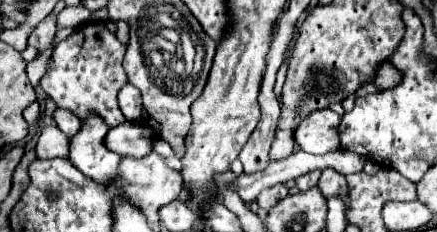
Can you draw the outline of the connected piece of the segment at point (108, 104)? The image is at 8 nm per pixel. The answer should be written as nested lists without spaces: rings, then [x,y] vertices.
[[[87,22],[53,48],[47,72],[39,86],[55,100],[57,106],[71,110],[81,120],[87,118],[87,114],[97,112],[111,128],[119,126],[125,122],[117,104],[117,94],[127,84],[123,56],[125,46],[105,28],[103,22]]]

